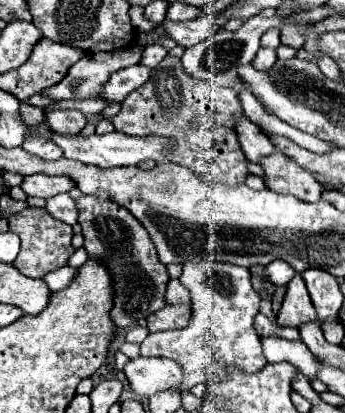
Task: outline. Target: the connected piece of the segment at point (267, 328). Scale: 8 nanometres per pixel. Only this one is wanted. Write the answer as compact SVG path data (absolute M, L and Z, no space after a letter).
M257 314L257 316L255 316L253 328L255 328L257 336L261 336L261 338L269 338L269 336L273 336L273 338L285 338L285 340L301 340L297 328L285 328L285 326L279 326L279 324L271 322L265 314Z

